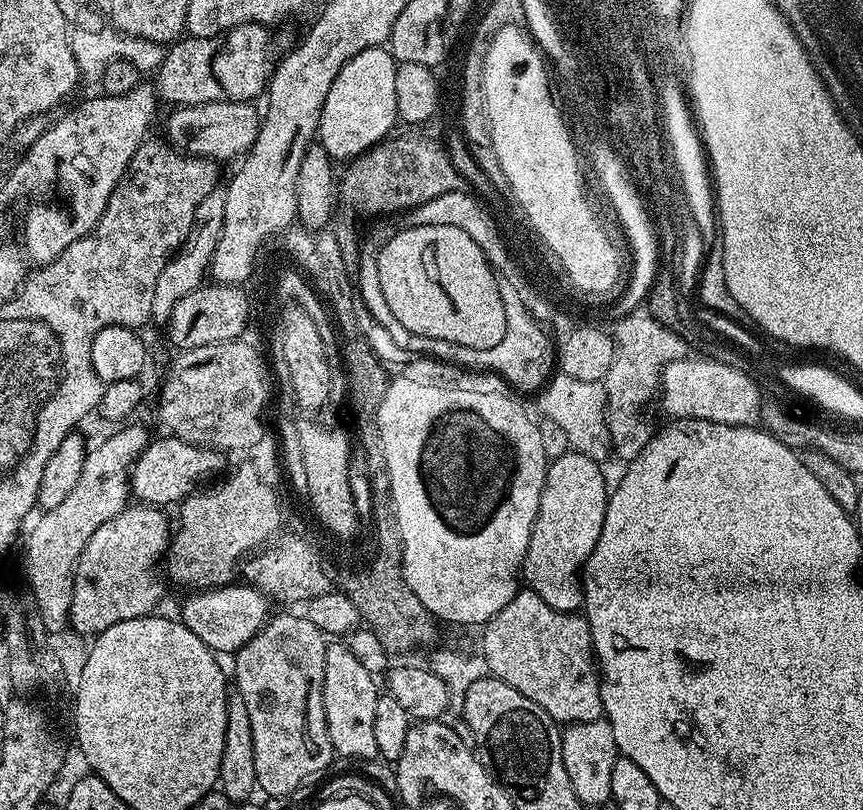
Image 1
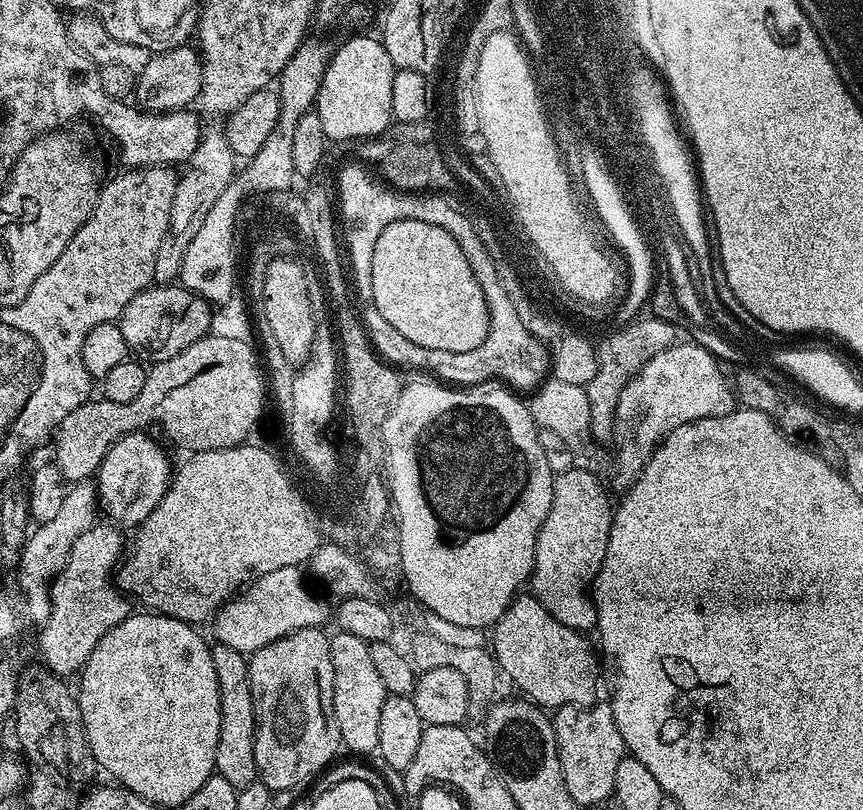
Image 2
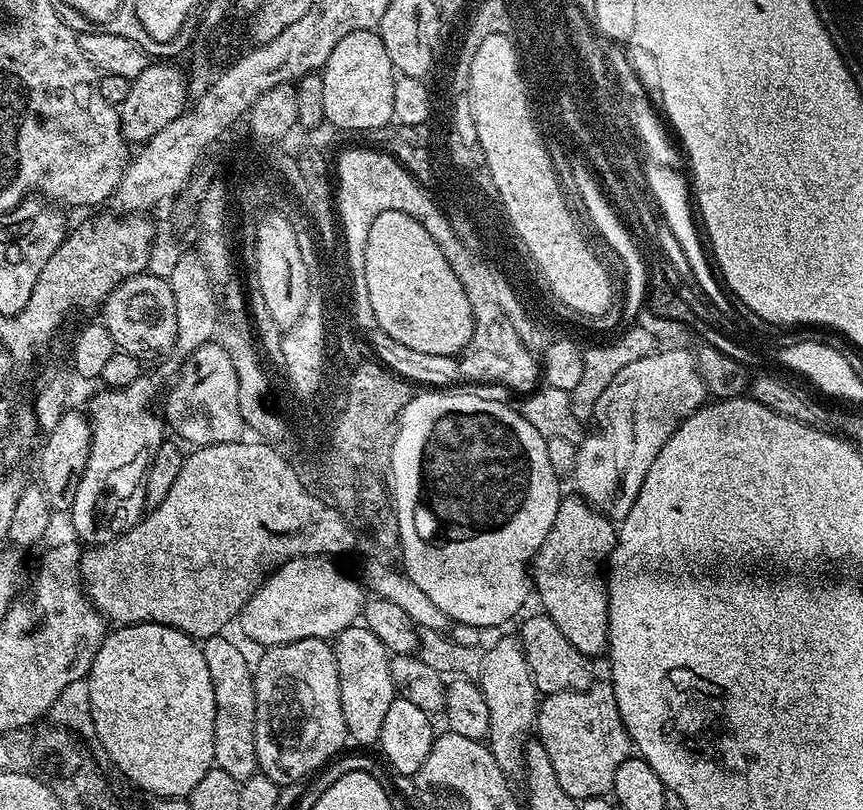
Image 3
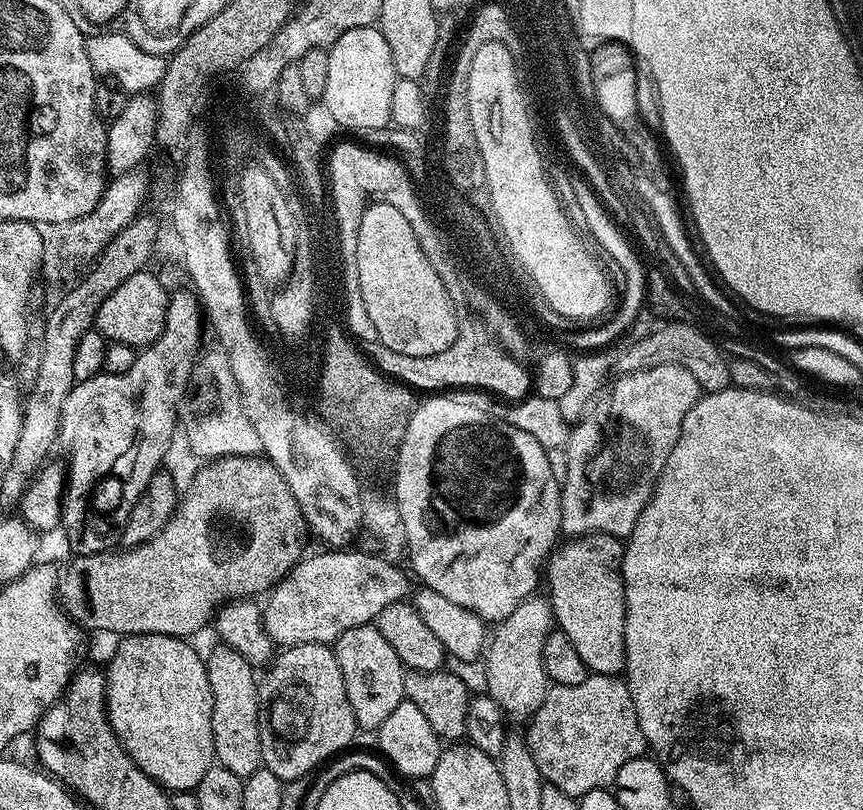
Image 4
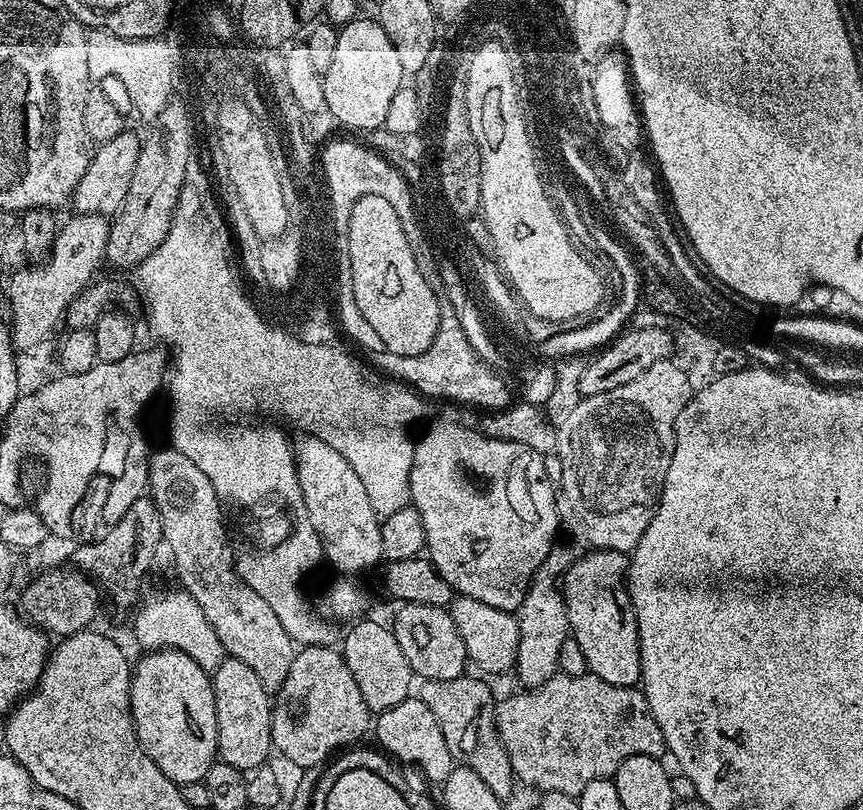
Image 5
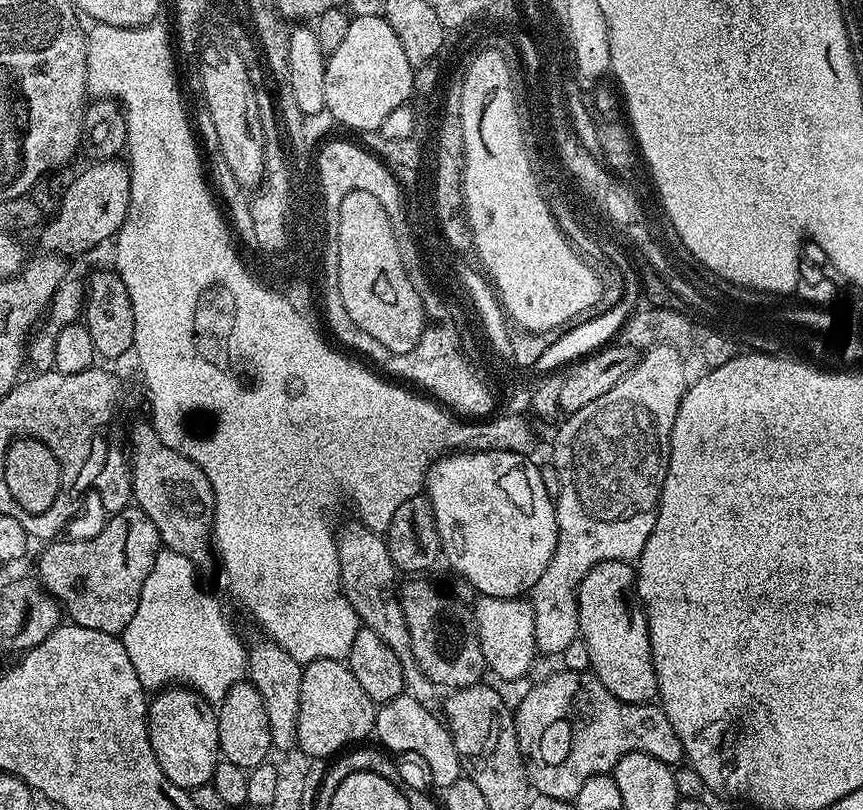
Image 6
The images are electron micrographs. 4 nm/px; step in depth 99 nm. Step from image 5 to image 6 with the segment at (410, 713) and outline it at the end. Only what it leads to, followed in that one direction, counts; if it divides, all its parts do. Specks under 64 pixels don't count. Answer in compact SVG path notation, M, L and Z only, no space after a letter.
M407 694L388 700L376 709L374 736L385 744L383 747L389 753L409 752L410 755L417 756L428 767L433 782L438 786L437 789L443 790L449 788L455 780L461 779L462 769L458 750L454 750L452 735L448 733L447 723L437 713L436 717L432 711L429 705L418 702Z

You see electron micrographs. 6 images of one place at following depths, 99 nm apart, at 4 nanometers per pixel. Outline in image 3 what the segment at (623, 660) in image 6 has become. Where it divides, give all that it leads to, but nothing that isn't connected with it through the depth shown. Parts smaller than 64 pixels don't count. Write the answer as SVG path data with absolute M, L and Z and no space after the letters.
M579 494L565 495L558 506L558 514L554 514L554 526L550 526L550 534L536 551L536 558L530 565L530 580L534 585L534 596L540 599L543 615L548 616L566 634L570 646L582 650L589 658L603 657L608 651L608 586L606 583L606 565L609 554L616 545L617 525L591 508Z

